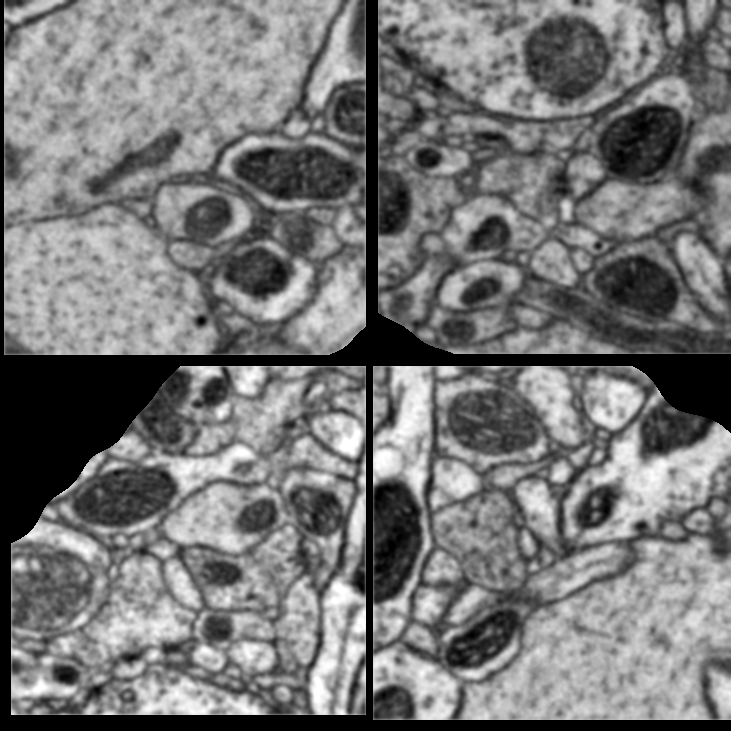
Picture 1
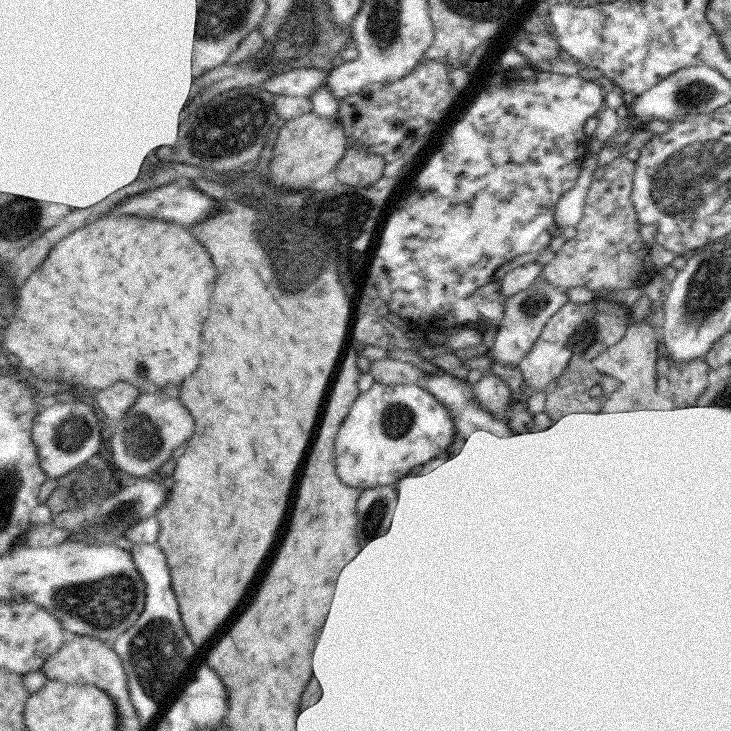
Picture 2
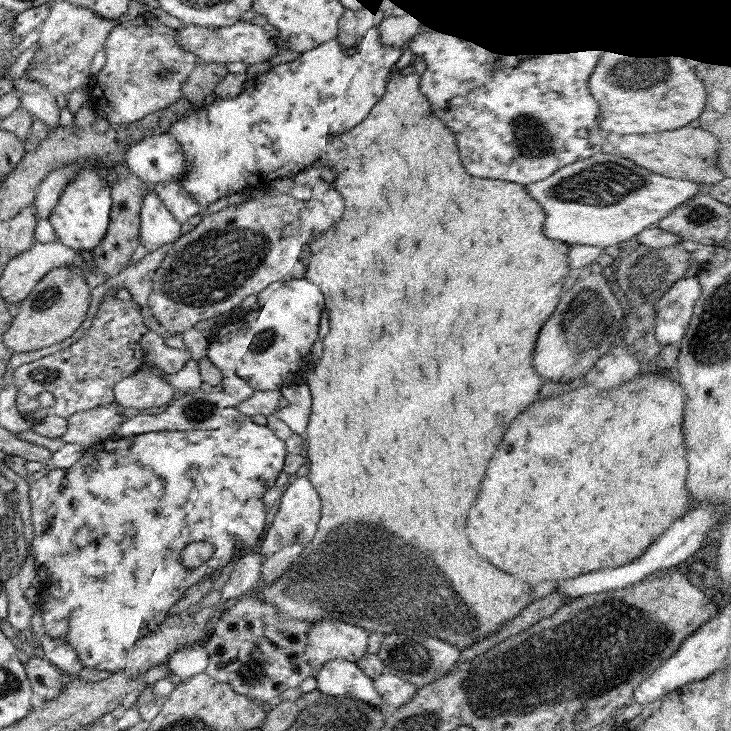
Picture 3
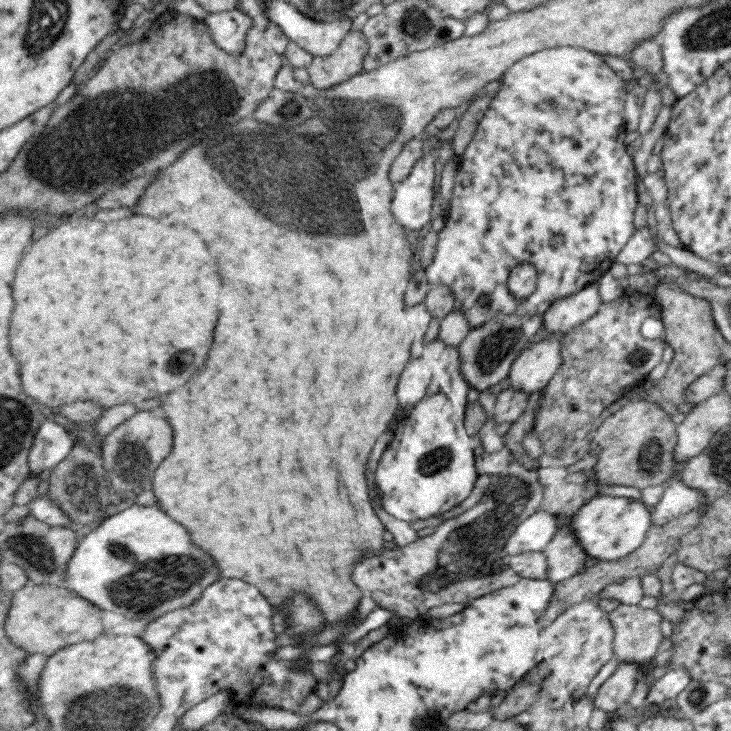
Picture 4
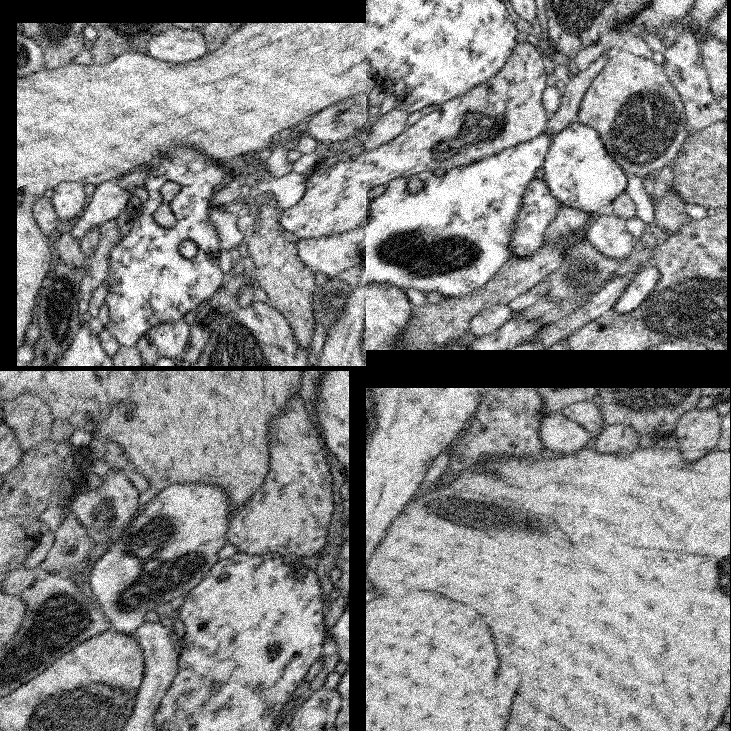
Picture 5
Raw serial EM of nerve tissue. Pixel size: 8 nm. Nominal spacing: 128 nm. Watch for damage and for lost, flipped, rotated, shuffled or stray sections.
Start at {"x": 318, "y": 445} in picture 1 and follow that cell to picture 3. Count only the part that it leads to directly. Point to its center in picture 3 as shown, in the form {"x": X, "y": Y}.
{"x": 19, "y": 275}

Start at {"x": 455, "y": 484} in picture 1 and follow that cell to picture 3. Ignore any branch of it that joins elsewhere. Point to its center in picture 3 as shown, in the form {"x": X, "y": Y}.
{"x": 156, "y": 225}

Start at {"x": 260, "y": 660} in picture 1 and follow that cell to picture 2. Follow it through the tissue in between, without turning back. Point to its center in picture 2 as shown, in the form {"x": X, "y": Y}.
{"x": 514, "y": 342}

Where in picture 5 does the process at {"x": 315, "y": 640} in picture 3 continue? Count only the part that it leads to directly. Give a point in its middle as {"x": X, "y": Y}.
{"x": 700, "y": 432}

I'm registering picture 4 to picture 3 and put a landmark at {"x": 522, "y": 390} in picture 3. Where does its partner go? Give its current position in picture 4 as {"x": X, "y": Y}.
{"x": 182, "y": 397}

